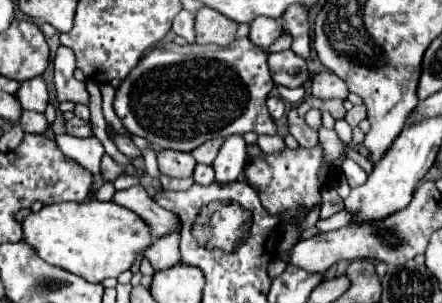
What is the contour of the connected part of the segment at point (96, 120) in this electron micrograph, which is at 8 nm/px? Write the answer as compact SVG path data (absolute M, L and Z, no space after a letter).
M88 79L87 81L89 81L86 83L86 88L90 95L90 124L93 134L101 141L101 144L105 146L105 152L107 152L113 160L117 160L119 164L125 164L125 166L127 166L127 164L131 164L131 160L129 160L125 154L119 152L119 148L115 146L115 142L113 142L107 134L107 122L102 112L102 96L98 83L95 82L95 80Z

